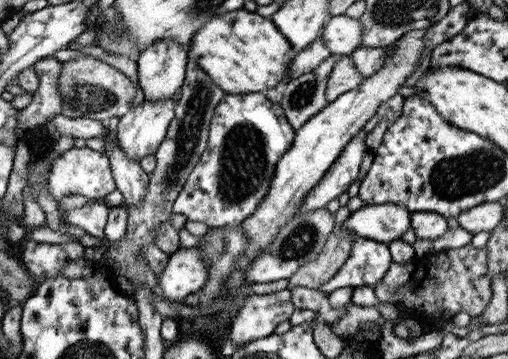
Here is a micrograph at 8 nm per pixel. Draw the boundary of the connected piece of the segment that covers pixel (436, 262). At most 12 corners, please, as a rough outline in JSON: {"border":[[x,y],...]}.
{"border":[[485,247],[416,259],[403,315],[441,331],[491,301]]}

